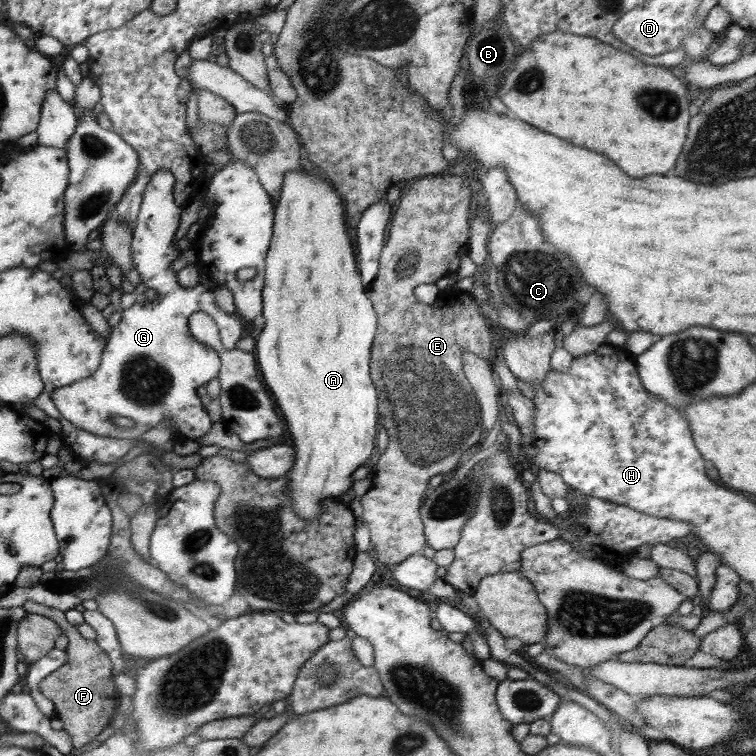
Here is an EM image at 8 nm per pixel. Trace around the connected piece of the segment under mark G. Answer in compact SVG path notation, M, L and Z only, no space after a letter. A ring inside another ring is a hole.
M158 170L154 176L151 176L150 184L143 194L138 218L131 224L133 236L131 255L133 264L136 264L134 268L138 270L141 282L146 284L151 298L140 299L139 303L134 303L130 308L123 310L118 325L111 329L100 366L94 374L51 392L51 402L55 404L61 418L88 433L120 439L140 438L144 432L158 427L169 418L172 420L170 425L175 437L197 441L201 436L206 436L213 425L205 406L202 405L202 400L198 397L197 390L202 384L206 385L213 378L217 378L221 360L219 353L211 346L198 342L190 334L188 319L194 312L205 312L211 316L219 328L219 337L226 350L236 349L236 342L242 338L242 322L236 312L228 314L218 308L214 302L214 294L208 292L204 286L197 285L192 290L180 287L176 273L170 270L170 262L176 258L176 248L178 248L177 242L172 241L180 226L183 211L174 202L174 182L174 176L168 170ZM110 416L124 416L130 418L135 424L128 430L122 430L116 427L110 420Z

